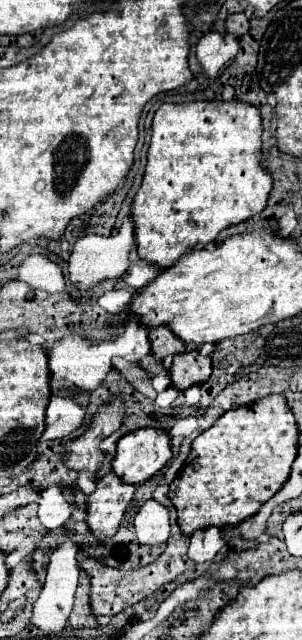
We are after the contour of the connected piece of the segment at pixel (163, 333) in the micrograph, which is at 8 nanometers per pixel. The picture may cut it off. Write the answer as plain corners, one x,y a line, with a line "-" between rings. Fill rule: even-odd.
167,325
149,327
147,331
149,331
149,339
151,339
151,351
157,359
165,359
167,355
177,355
187,349
189,351
193,349
193,345
187,345
185,341
175,337
175,333

